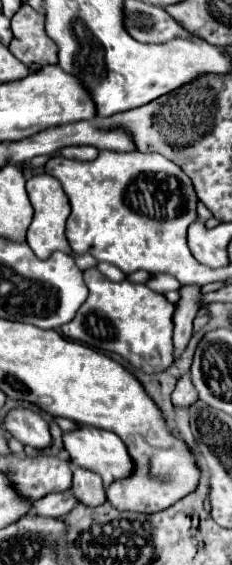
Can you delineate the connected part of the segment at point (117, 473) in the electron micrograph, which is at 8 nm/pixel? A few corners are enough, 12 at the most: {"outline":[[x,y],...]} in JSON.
{"outline":[[79,425],[63,443],[77,467],[109,487],[135,461],[115,433]]}

